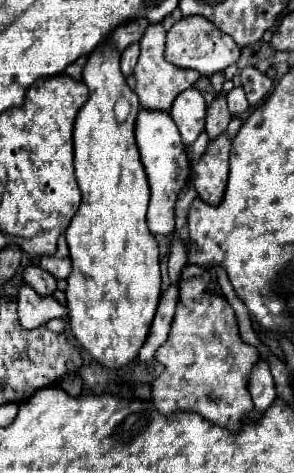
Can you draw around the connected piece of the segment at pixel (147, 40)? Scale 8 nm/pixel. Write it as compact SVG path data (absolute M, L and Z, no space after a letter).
M153 24L145 30L139 46L141 46L141 54L139 54L139 60L137 60L137 66L135 66L135 80L137 80L137 86L135 86L135 94L139 96L139 102L143 108L149 108L149 110L163 110L167 112L175 100L175 96L187 88L191 88L195 84L195 80L201 76L199 72L193 72L193 70L185 70L185 68L179 68L179 66L173 66L171 62L165 60L163 56L163 46L165 46L165 28L161 24Z

